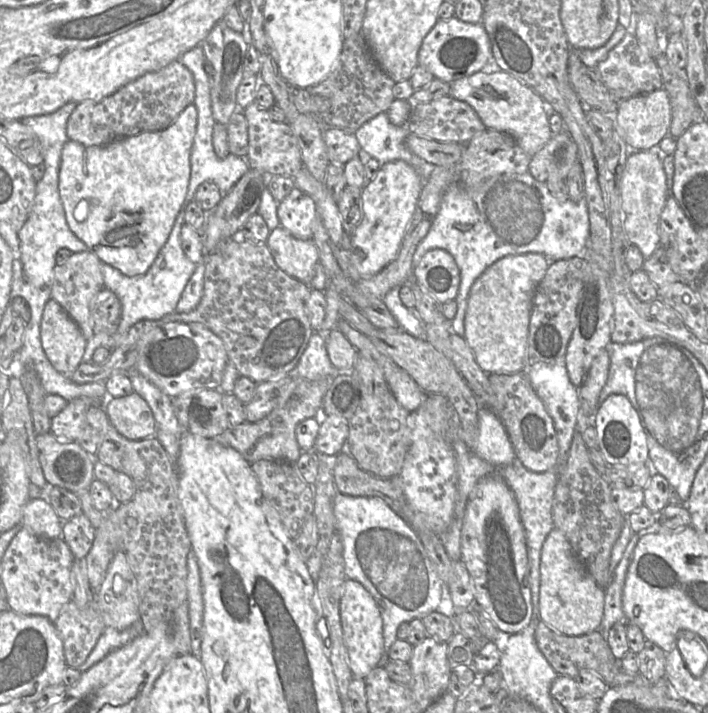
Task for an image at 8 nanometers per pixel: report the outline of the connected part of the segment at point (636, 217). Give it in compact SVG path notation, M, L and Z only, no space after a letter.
M650 150L628 153L620 182L620 197L622 222L626 237L630 244L639 248L646 259L660 245L659 218L668 199L663 163L656 153Z

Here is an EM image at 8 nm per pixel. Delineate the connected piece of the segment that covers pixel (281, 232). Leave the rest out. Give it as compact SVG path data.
M279 225L270 232L265 244L281 270L306 284L311 282L319 263L313 239L298 239Z

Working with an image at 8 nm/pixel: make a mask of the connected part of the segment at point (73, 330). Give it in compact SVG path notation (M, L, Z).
M50 299L44 306L40 339L47 359L59 373L70 375L81 364L87 340L55 300Z

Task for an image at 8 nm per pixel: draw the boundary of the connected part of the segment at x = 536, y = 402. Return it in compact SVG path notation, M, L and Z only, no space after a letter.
M527 370L514 374L489 374L488 380L496 395L493 408L489 408L501 421L513 446L516 460L533 472L545 472L552 469L557 462L559 447L553 421L543 402L535 393L529 381Z

